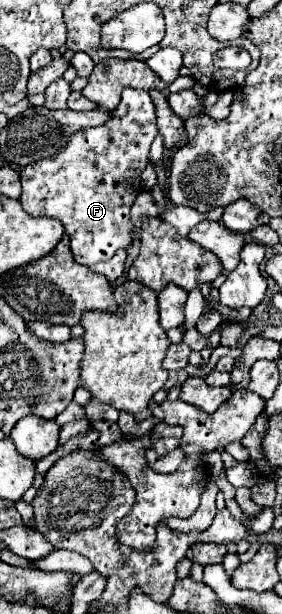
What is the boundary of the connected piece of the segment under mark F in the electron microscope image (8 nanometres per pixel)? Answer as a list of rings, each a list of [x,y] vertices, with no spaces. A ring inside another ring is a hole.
[[[126,88],[106,124],[80,130],[54,156],[40,158],[20,172],[22,208],[32,216],[60,220],[70,236],[70,250],[78,264],[92,266],[112,258],[134,240],[130,208],[138,192],[142,192],[140,174],[148,164],[150,144],[156,134],[156,110],[150,94]]]

